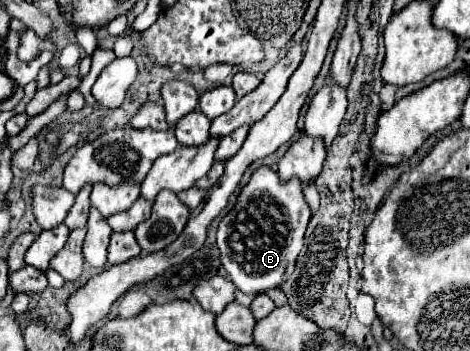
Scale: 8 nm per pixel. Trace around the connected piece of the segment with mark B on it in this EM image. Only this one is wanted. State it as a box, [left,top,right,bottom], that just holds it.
[216,166,310,294]

